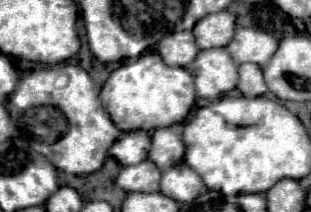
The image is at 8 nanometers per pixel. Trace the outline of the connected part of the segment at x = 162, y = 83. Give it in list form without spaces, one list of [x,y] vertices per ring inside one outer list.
[[[146,51],[134,63],[120,65],[110,73],[100,91],[100,101],[120,131],[152,131],[158,127],[170,127],[172,123],[182,123],[199,98],[206,97],[196,95],[190,69],[162,63],[158,51]]]

